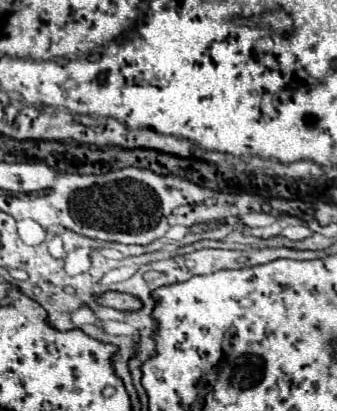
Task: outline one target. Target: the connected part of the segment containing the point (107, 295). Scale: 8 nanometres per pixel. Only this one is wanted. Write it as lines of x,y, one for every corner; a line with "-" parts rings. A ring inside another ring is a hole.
104,292
98,296
98,302
102,306
110,306
120,312
136,312
142,308
140,298
136,298
132,294
124,294
124,292

